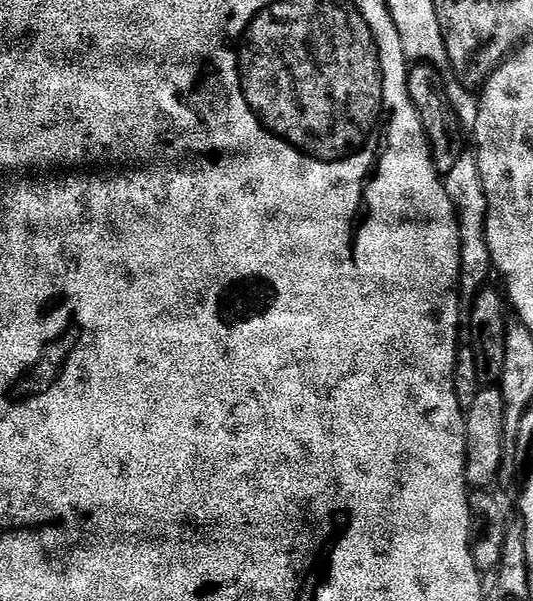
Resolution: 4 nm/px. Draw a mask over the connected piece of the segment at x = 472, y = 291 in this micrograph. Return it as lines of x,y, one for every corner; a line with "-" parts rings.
459,153
456,164
452,164
452,168
444,175
444,185
458,215
458,231
462,241
462,269
458,271
458,285
463,295
474,296
489,283
486,281
492,275
492,263
486,243
486,193
480,180
477,157
473,153

